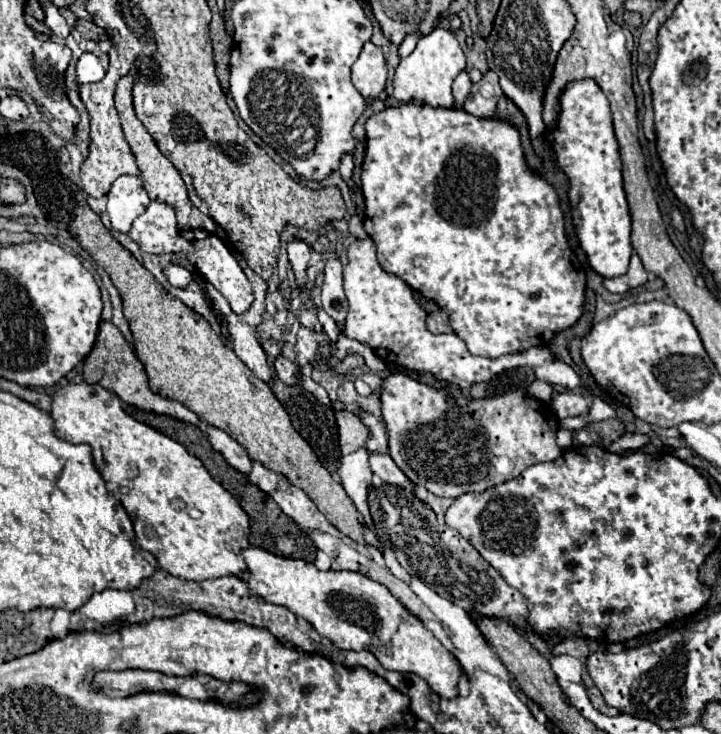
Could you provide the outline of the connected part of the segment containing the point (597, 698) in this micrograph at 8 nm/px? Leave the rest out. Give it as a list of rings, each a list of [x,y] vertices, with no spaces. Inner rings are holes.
[[[584,668],[584,672],[582,672],[582,682],[584,682],[584,686],[586,686],[586,692],[588,692],[588,698],[590,698],[592,706],[594,706],[598,712],[602,712],[602,714],[606,714],[606,716],[616,716],[616,714],[618,714],[614,708],[608,708],[608,706],[606,706],[606,702],[604,702],[600,690],[592,684],[592,680],[590,680],[588,672],[586,672],[586,668]]]

